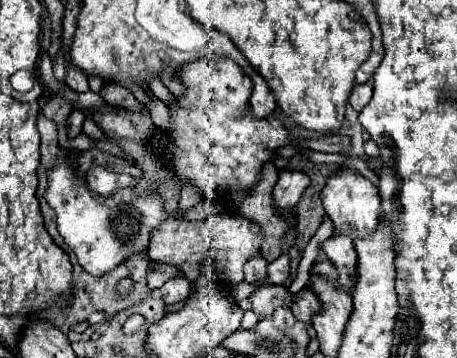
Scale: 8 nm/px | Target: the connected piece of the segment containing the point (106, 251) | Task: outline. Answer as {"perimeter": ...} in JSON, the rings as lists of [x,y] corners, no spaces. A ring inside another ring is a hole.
{"perimeter":[[[94,148],[80,152],[76,156],[80,160],[78,176],[72,174],[68,158],[70,150],[62,150],[60,152],[62,162],[50,170],[46,200],[50,208],[56,212],[58,232],[76,254],[80,266],[92,276],[102,276],[108,270],[116,268],[120,262],[124,262],[128,256],[144,252],[148,246],[150,232],[158,228],[168,216],[162,208],[162,198],[154,192],[146,196],[136,196],[134,188],[124,188],[112,194],[110,198],[98,198],[92,192],[88,192],[84,184],[84,174],[90,166],[94,166],[96,162],[100,164],[106,158],[104,152]]]}

